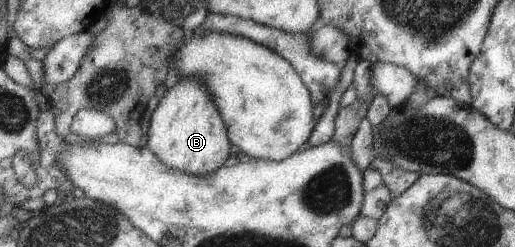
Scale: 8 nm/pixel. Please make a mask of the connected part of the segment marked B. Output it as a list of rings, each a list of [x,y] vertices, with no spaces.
[[[180,78],[169,91],[165,91],[151,112],[146,136],[146,146],[163,165],[189,175],[213,173],[230,156],[231,142],[219,112],[206,89],[194,78]]]

